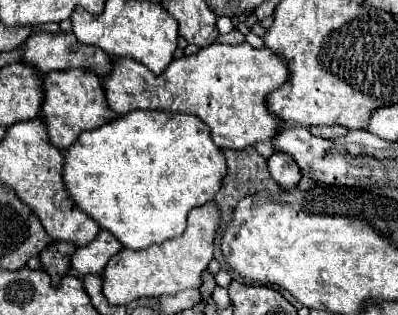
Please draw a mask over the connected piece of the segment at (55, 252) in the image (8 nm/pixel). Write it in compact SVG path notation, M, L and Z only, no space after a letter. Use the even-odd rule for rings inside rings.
M54 241L46 251L40 255L42 269L46 269L48 275L52 275L52 283L58 285L60 279L70 271L70 259L76 251L76 245L70 241Z

